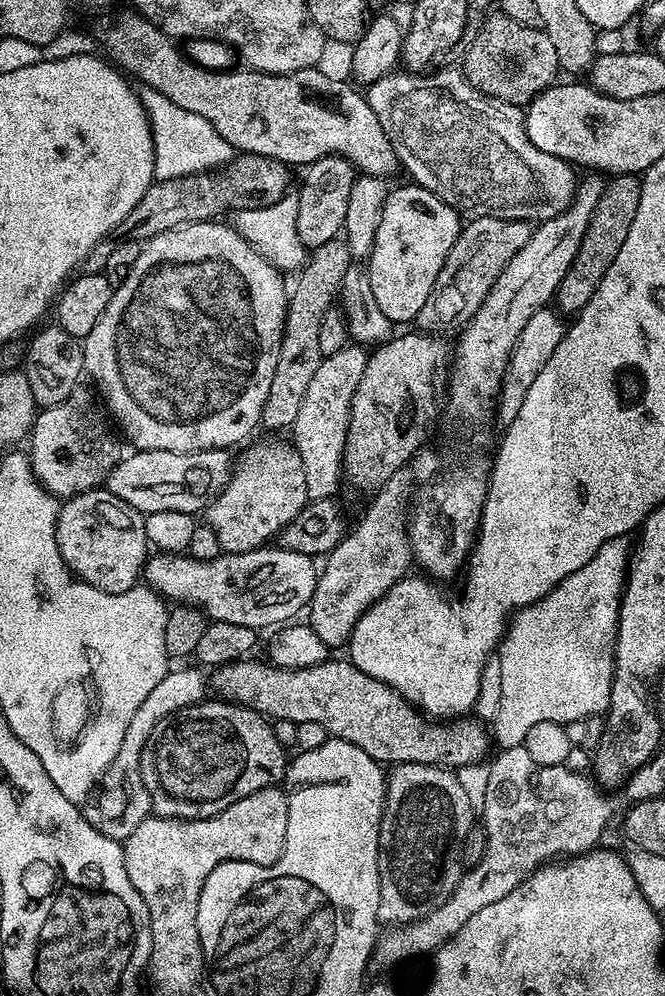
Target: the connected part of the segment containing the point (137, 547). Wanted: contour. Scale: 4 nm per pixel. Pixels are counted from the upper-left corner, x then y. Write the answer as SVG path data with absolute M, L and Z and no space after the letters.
M104 486L72 496L60 504L56 541L66 566L77 580L85 580L90 586L110 594L122 594L137 587L150 555L144 516Z

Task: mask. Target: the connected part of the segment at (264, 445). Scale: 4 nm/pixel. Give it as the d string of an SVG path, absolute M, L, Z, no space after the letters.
M260 442L258 444L252 445L250 448L245 447L242 451L243 454L239 458L237 457L235 466L233 467L233 472L231 478L227 482L227 486L223 491L216 496L216 499L213 500L207 507L204 518L207 522L207 525L212 528L215 532L215 536L218 538L218 542L220 544L221 549L225 553L242 553L242 552L250 552L256 548L261 548L264 545L267 545L270 541L273 541L278 535L279 531L286 527L290 522L294 520L298 516L298 514L305 508L306 504L309 501L308 491L306 490L306 474L302 467L301 456L295 450L295 447L291 445L284 446L282 444L278 444L276 442Z

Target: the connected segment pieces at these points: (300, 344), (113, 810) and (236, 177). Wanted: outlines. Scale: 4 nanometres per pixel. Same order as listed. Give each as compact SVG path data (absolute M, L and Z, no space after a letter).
M337 238L330 242L322 242L322 246L311 249L310 259L304 267L299 269L295 277L296 285L291 285L288 297L288 309L284 319L284 333L280 343L280 353L278 354L278 366L274 370L274 378L270 382L270 394L266 394L266 406L262 406L260 424L268 428L291 429L292 424L298 418L298 409L302 407L302 398L306 398L306 390L314 378L314 370L318 370L321 362L321 354L318 350L318 329L322 327L322 318L338 300L342 278L346 278L346 270L350 266L352 255L346 246L343 238Z
M199 667L196 668L180 668L177 672L176 669L167 672L162 682L158 682L158 686L150 690L146 702L138 706L134 718L130 718L130 727L126 729L126 735L122 737L122 750L118 750L118 758L110 762L110 766L103 774L106 784L108 780L108 816L104 816L104 804L100 800L93 799L86 808L88 820L95 828L99 828L102 834L122 842L127 836L134 834L138 822L142 822L152 812L152 799L142 782L140 755L154 726L158 726L160 720L166 719L178 710L189 708L191 704L199 704L205 699L206 676L199 672L201 671Z
M241 153L215 172L188 175L182 178L156 180L147 188L134 209L106 237L99 239L77 268L79 275L103 273L111 254L118 250L122 242L135 240L147 242L158 234L188 223L200 223L208 219L217 219L226 208L240 211L243 208L267 208L280 201L289 191L287 165L268 156Z

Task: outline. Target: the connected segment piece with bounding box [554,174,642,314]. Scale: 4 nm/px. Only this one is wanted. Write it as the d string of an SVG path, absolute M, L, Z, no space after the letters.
M616 174L605 183L602 198L598 198L598 206L594 206L594 214L586 226L586 238L582 238L582 246L578 254L574 254L574 262L570 262L570 270L566 270L566 278L562 278L560 289L555 294L554 304L561 313L578 314L586 302L594 298L598 282L606 278L610 262L614 262L618 250L622 250L622 242L626 242L626 234L630 234L634 214L638 214L641 183L641 177L636 174Z

